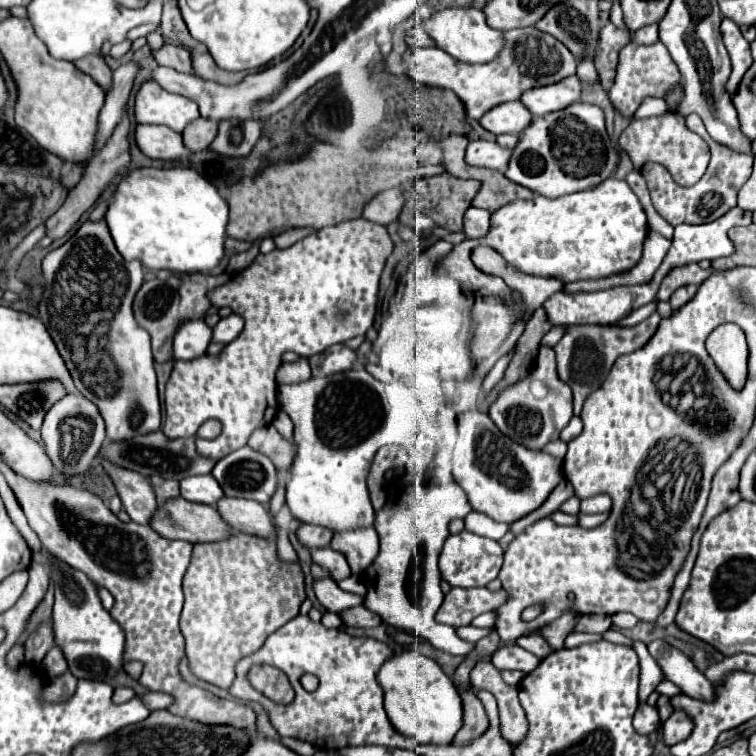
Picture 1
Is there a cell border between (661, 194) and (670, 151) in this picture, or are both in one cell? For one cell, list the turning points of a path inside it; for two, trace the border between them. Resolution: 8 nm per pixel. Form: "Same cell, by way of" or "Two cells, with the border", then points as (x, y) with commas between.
Two cells, with the border (639, 170), (647, 162), (659, 163), (670, 172), (673, 180), (678, 185), (687, 187), (695, 185), (704, 176), (707, 168)

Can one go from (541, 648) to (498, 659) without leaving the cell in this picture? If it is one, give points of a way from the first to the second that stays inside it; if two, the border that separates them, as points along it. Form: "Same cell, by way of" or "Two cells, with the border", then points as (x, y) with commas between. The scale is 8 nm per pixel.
Two cells, with the border (517, 642), (517, 644), (520, 644), (524, 649), (526, 649), (526, 651), (530, 651), (530, 653), (533, 653), (536, 657), (539, 657), (541, 660)

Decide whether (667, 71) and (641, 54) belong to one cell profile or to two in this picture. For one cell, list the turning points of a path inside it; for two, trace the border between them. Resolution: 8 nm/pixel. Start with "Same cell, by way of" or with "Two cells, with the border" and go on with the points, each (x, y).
Same cell, by way of (662, 57)

